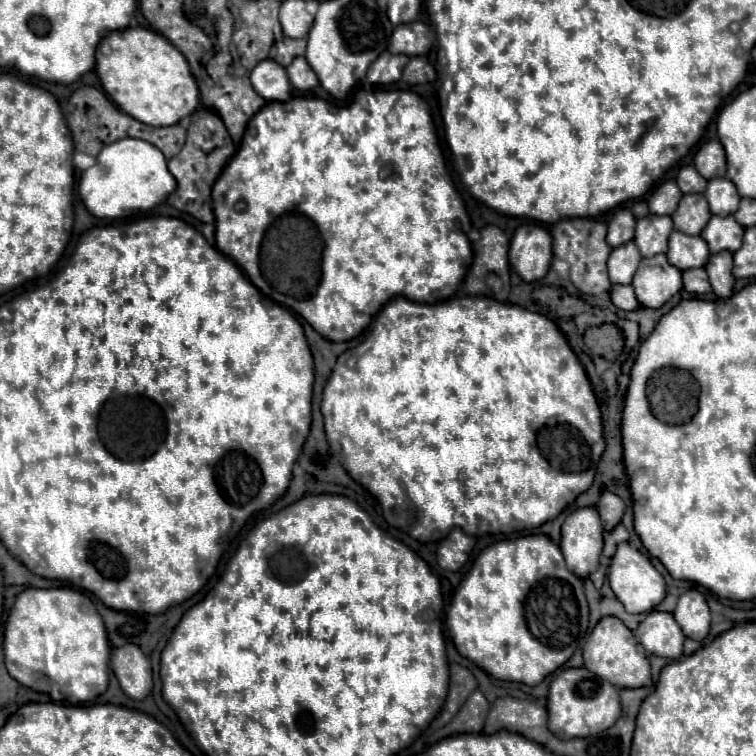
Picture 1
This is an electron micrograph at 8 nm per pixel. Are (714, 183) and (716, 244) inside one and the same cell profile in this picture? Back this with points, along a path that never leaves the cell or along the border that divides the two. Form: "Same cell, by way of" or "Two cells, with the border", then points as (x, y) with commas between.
Two cells, with the border (712, 215), (722, 217), (733, 215)

